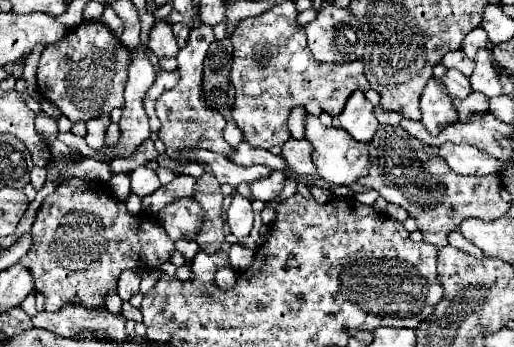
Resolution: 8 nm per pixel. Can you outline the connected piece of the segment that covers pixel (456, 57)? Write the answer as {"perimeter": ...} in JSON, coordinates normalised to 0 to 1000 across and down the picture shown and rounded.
{"perimeter":[[[885,144],[885,150],[866,156],[862,173],[858,173],[858,184],[862,184],[866,196],[889,196],[889,202],[901,207],[905,219],[916,219],[916,207],[920,207],[920,196],[924,196],[924,179],[912,173],[897,144]]]}

